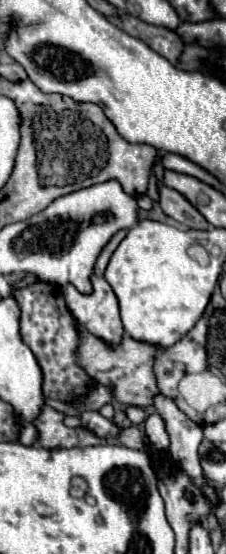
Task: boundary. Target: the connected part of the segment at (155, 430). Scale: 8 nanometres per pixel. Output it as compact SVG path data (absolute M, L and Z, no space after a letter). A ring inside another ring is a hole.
M152 413L146 417L144 421L144 431L148 441L158 449L158 451L166 451L168 449L168 433L164 429L164 421L160 419L158 413Z

